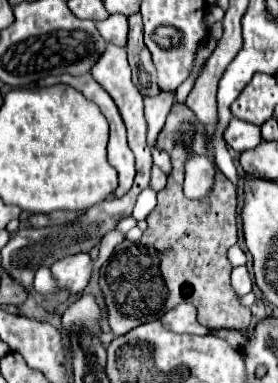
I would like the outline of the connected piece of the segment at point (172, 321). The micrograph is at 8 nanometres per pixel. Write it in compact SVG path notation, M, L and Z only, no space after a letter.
M182 303L174 309L170 309L164 317L162 323L166 325L166 329L174 331L174 333L190 333L190 335L208 335L210 329L200 325L196 321L196 309L190 303Z

